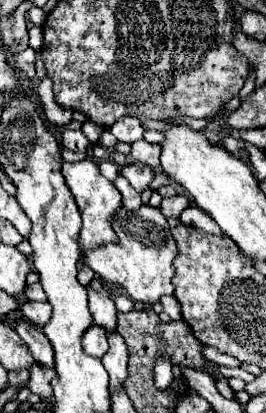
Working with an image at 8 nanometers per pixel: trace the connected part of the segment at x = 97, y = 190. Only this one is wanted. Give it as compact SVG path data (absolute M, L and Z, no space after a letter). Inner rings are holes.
M90 159L78 161L78 163L62 163L62 175L66 179L68 189L72 191L76 205L82 215L82 229L78 235L78 245L82 251L96 249L108 243L116 243L116 233L112 231L112 219L122 209L122 195L116 191L114 183L108 181L100 171L98 165Z

